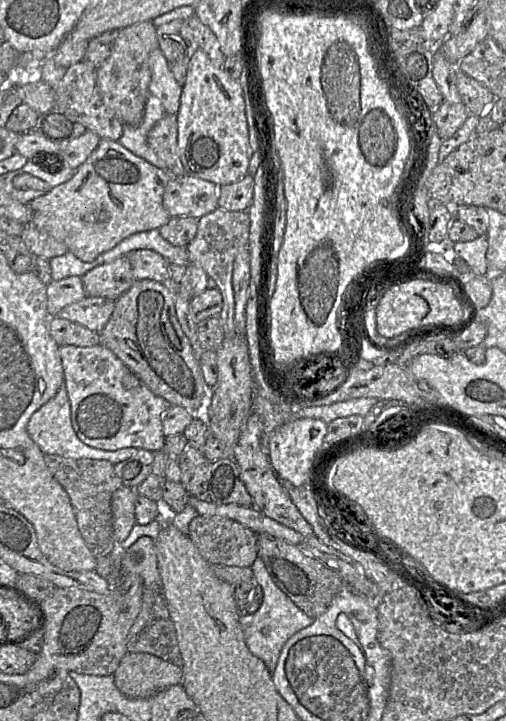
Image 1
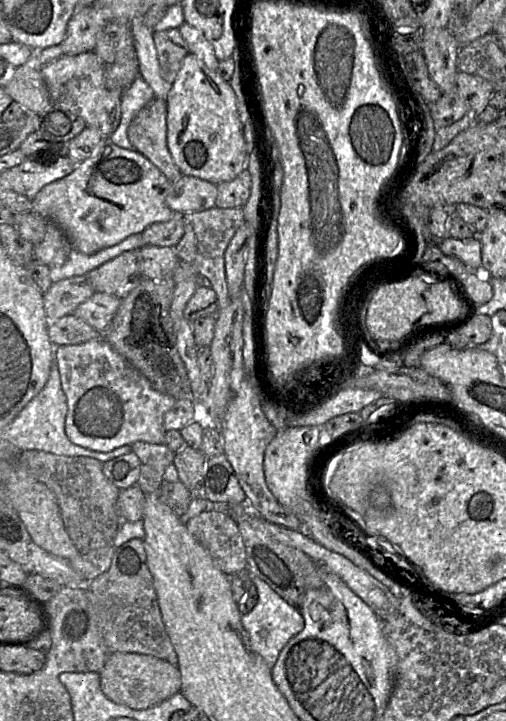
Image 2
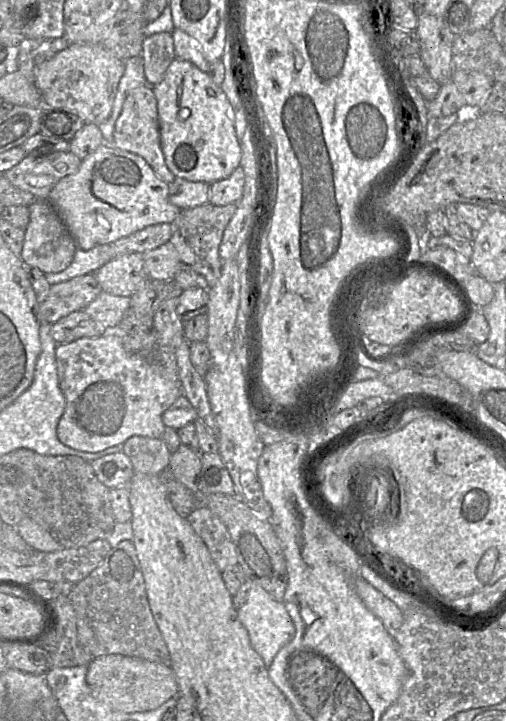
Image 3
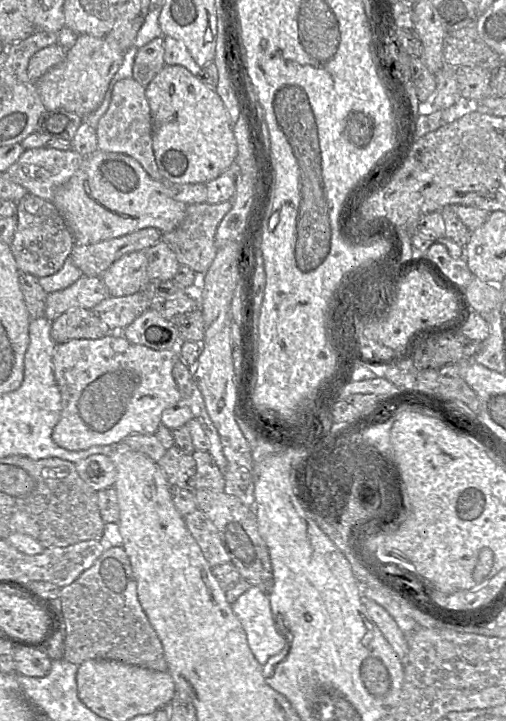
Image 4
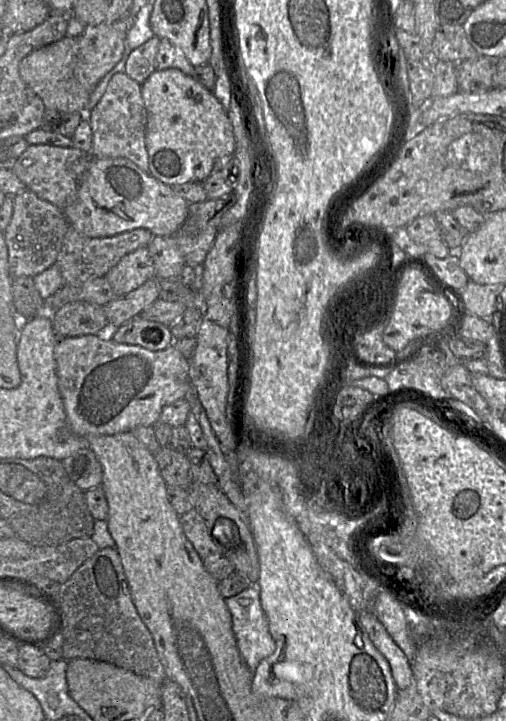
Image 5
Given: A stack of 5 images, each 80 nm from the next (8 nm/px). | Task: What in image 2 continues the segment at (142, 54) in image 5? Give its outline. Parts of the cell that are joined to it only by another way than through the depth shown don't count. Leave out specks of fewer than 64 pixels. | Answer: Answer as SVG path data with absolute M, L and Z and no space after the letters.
M170 28L153 32L153 40L157 51L160 74L168 83L173 83L189 53L179 28Z

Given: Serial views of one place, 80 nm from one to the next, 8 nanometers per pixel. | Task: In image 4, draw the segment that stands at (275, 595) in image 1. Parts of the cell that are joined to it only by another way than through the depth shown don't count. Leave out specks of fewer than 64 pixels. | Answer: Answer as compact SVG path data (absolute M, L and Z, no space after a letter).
M250 586L231 604L231 608L246 633L252 653L264 666L270 657L285 646L285 639L277 631L274 622L268 593Z

